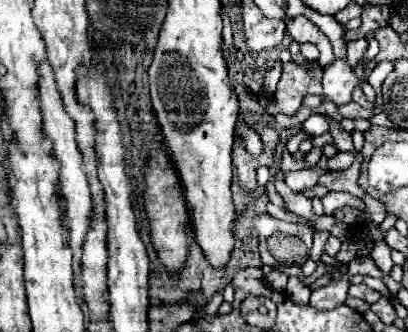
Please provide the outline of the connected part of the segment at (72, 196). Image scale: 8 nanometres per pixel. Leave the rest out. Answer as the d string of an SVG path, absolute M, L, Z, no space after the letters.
M41 60L37 64L37 72L39 72L39 82L37 82L37 94L39 94L39 108L43 114L43 136L49 138L53 142L53 156L59 160L61 164L61 172L59 172L59 196L63 200L65 206L65 220L69 224L69 236L71 236L71 250L73 250L73 276L75 276L75 294L79 300L79 306L83 312L87 310L87 302L83 296L83 264L81 264L81 256L83 256L83 240L91 228L91 208L93 208L93 196L91 196L91 188L87 182L87 176L81 168L83 164L83 154L77 148L77 140L75 140L75 122L73 118L65 112L63 106L63 98L57 90L57 82L55 82L55 74L53 68L49 64L49 60Z

